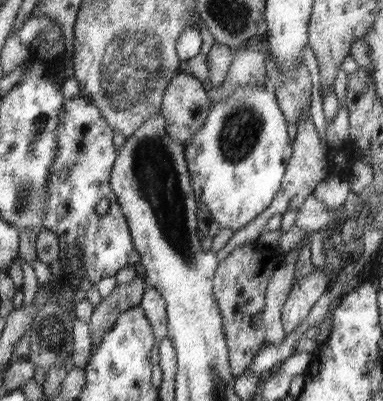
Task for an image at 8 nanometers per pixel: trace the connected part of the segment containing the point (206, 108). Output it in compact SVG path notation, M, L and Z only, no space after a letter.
M182 70L172 78L164 93L162 114L166 118L167 132L171 134L173 141L178 141L185 149L187 142L191 141L191 135L204 127L208 112L212 109L212 102L214 99L211 94L204 90L202 82L194 75Z

